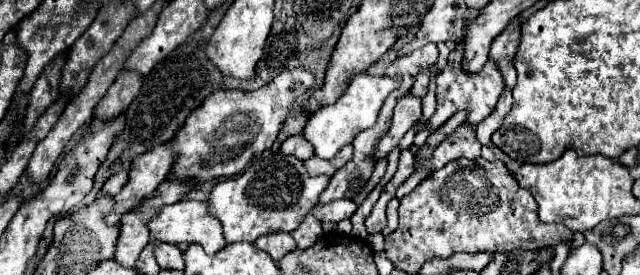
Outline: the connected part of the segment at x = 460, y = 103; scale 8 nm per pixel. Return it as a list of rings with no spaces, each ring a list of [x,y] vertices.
[[[463,40],[457,42],[457,48],[449,54],[447,68],[443,72],[439,72],[437,78],[435,78],[435,84],[437,84],[437,110],[435,110],[433,118],[431,118],[431,132],[437,130],[447,118],[451,118],[459,110],[469,112],[467,122],[479,124],[485,116],[489,116],[493,112],[493,108],[497,104],[497,98],[505,90],[505,80],[501,76],[499,66],[493,60],[487,60],[487,64],[477,74],[463,72],[463,66],[461,66],[461,62],[463,62],[463,46],[465,46]]]

